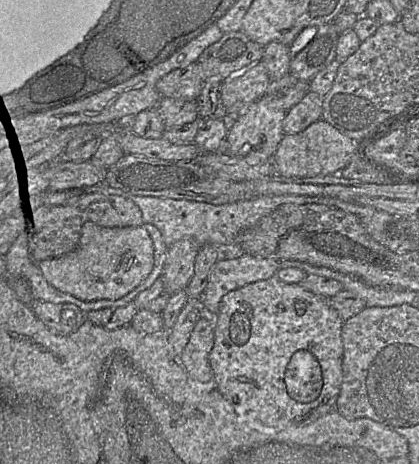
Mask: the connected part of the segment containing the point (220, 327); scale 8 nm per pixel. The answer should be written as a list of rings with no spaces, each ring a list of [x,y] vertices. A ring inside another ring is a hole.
[[[275,275],[269,279],[248,284],[227,293],[221,301],[218,314],[214,317],[214,346],[210,352],[209,362],[213,370],[216,389],[233,405],[238,415],[252,415],[254,430],[269,438],[278,441],[277,433],[288,426],[309,423],[335,409],[342,382],[343,343],[341,330],[344,321],[331,306],[329,299],[322,298],[297,283],[284,283]],[[260,422],[272,422],[278,428],[267,428]]]

